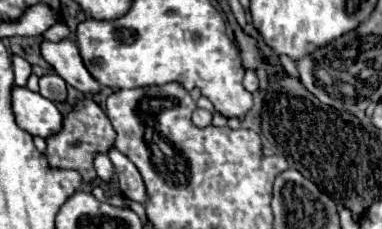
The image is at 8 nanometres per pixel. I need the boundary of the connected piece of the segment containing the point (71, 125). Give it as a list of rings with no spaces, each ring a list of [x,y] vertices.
[[[82,100],[70,114],[64,116],[62,132],[46,140],[48,144],[46,156],[50,166],[64,166],[64,168],[78,170],[84,178],[84,184],[92,184],[96,180],[92,158],[96,152],[108,152],[114,144],[114,138],[116,132],[112,130],[112,124],[108,122],[108,116],[100,110],[100,106],[94,100]]]

